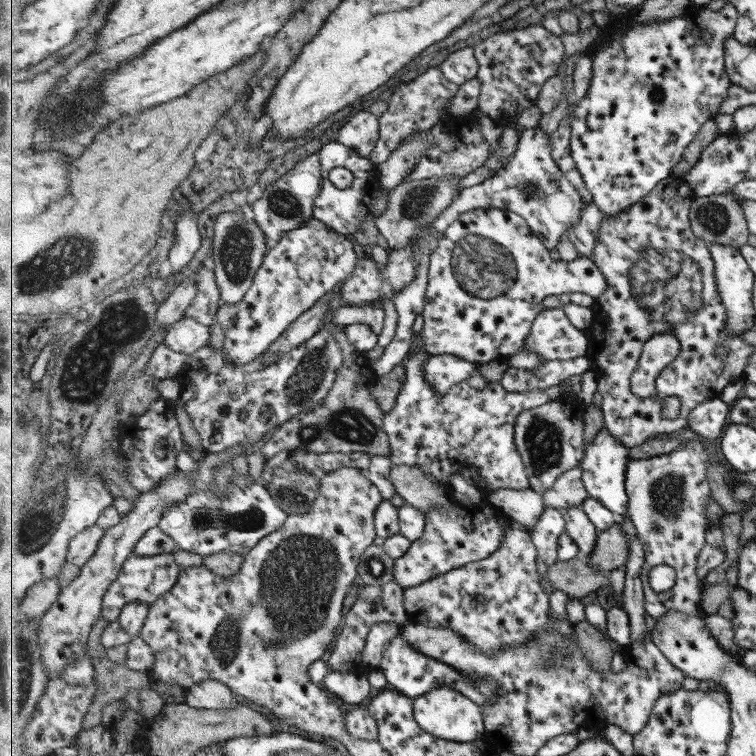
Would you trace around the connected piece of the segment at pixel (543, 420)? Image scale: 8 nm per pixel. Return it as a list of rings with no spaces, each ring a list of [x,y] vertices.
[[[577,397],[551,401],[523,412],[516,423],[515,439],[528,471],[530,488],[544,495],[560,476],[581,464],[584,446],[586,408]]]

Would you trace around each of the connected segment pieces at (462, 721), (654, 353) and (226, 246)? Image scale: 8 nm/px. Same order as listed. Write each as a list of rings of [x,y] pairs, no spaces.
[[[451,685],[433,688],[427,694],[414,698],[415,718],[423,730],[439,738],[454,741],[474,741],[486,730],[484,712],[480,704],[454,689]]]
[[[670,328],[663,334],[649,338],[643,344],[643,352],[641,352],[637,370],[633,372],[630,384],[630,389],[635,396],[641,398],[656,396],[657,374],[675,361],[681,352],[681,342],[679,342],[679,338],[675,338],[675,334],[673,328]]]
[[[241,211],[225,212],[217,219],[213,260],[223,303],[238,305],[243,301],[247,292],[252,288],[259,267],[269,250],[267,242],[264,230],[259,223],[254,218],[247,220]]]

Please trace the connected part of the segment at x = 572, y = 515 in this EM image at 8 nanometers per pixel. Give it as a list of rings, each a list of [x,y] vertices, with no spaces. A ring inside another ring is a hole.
[[[574,505],[571,508],[560,510],[566,518],[566,533],[576,540],[581,555],[591,558],[595,550],[599,532],[597,527],[584,511],[583,505]]]

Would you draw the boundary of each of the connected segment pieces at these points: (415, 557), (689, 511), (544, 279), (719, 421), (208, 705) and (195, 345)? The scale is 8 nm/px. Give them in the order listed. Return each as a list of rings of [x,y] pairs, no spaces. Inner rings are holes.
[[[454,497],[452,508],[436,508],[425,512],[426,530],[424,535],[412,543],[410,550],[397,558],[394,566],[394,581],[405,590],[423,584],[432,578],[465,565],[474,564],[497,553],[506,530],[513,524],[510,516],[495,508],[484,499],[484,504],[477,506],[470,500],[458,501]]]
[[[689,440],[681,445],[681,448],[671,452],[671,454],[663,454],[654,456],[648,459],[633,459],[628,460],[628,477],[626,487],[629,493],[628,516],[636,526],[638,537],[644,544],[645,549],[645,565],[641,578],[644,584],[644,595],[646,596],[645,608],[648,614],[655,620],[662,618],[676,610],[683,614],[695,616],[702,614],[702,586],[700,585],[700,576],[697,572],[699,556],[701,549],[705,546],[707,531],[715,525],[709,525],[707,518],[707,510],[703,507],[709,502],[709,496],[715,498],[709,484],[708,466],[721,465],[719,460],[715,460],[711,456],[711,452],[707,450],[703,441]],[[659,565],[669,565],[676,572],[675,585],[665,592],[655,593],[649,584],[649,570]]]
[[[493,207],[475,209],[459,216],[459,220],[446,230],[446,235],[439,241],[439,246],[431,255],[427,304],[425,304],[424,313],[422,314],[424,318],[424,327],[421,329],[423,346],[425,346],[425,350],[433,356],[453,354],[459,356],[459,358],[463,358],[463,360],[480,364],[493,360],[508,360],[524,350],[525,342],[529,340],[529,333],[531,332],[533,324],[536,323],[537,316],[540,316],[545,310],[545,300],[547,300],[549,296],[583,292],[597,300],[607,291],[607,287],[609,287],[609,284],[607,284],[603,272],[601,272],[601,269],[597,266],[594,259],[583,256],[571,262],[551,259],[551,254],[549,254],[549,249],[544,245],[544,241],[532,232],[529,223],[520,214],[512,210]]]
[[[722,398],[706,400],[691,412],[688,427],[709,443],[716,443],[717,451],[721,451],[721,436],[729,425],[729,410],[731,406]]]
[[[207,679],[194,684],[183,700],[198,709],[234,709],[239,703],[235,693],[220,680]]]
[[[185,317],[168,328],[165,343],[173,351],[193,355],[208,344],[209,338],[211,338],[211,326]]]

